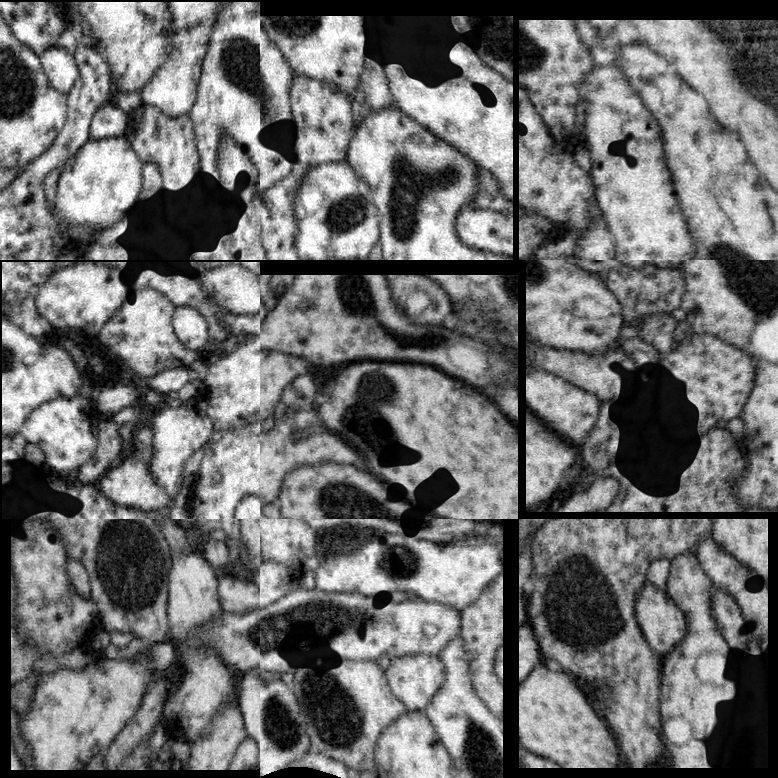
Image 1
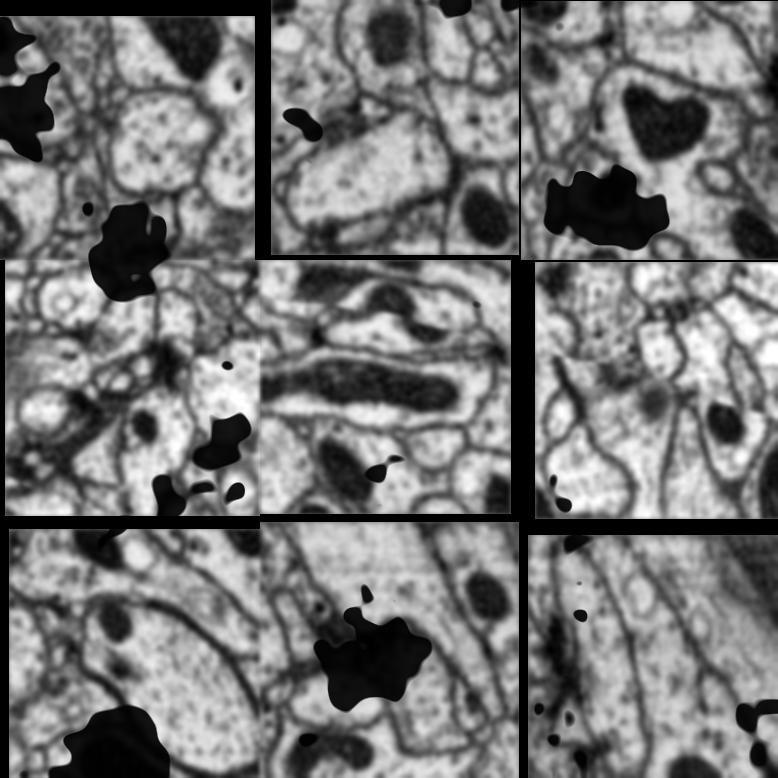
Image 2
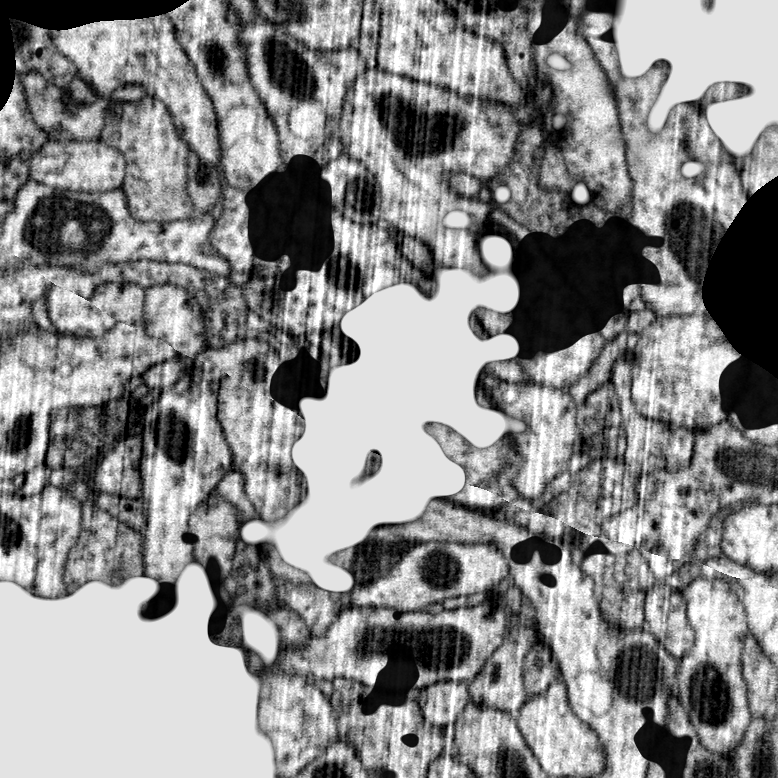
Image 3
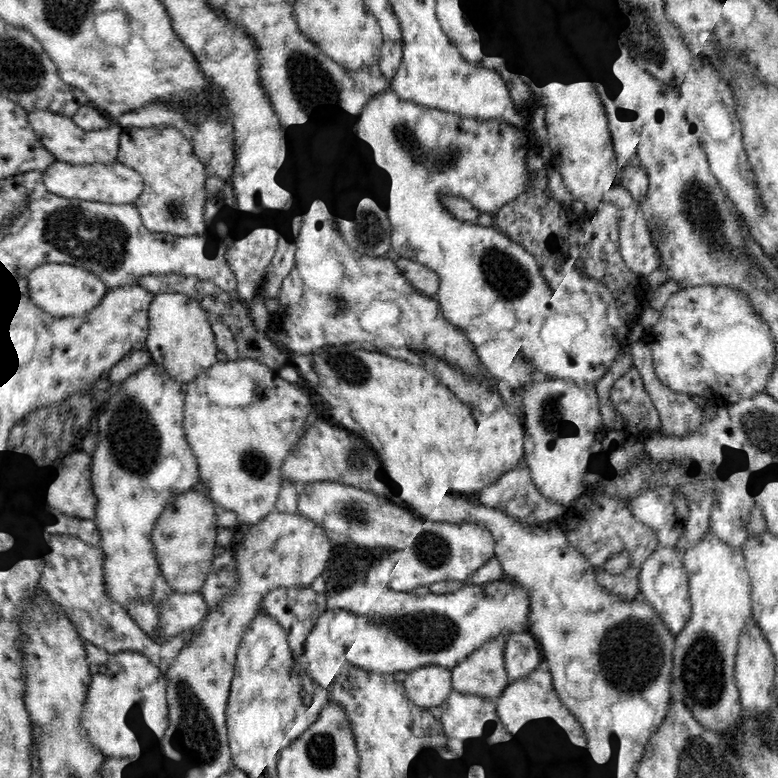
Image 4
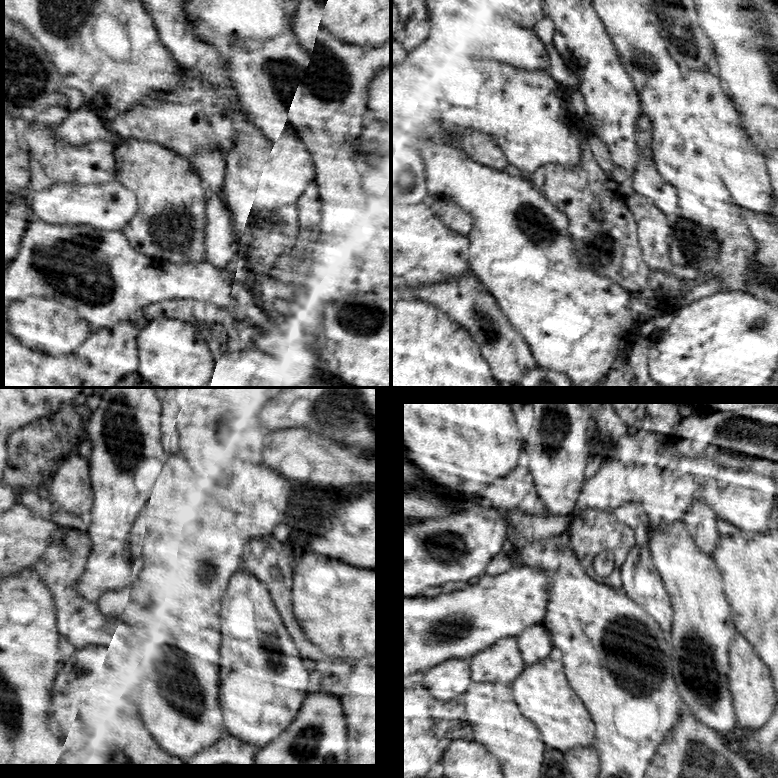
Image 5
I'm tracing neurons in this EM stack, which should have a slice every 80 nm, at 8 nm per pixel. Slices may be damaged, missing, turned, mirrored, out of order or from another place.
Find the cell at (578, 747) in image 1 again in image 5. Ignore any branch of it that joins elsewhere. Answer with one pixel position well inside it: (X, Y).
(545, 696)

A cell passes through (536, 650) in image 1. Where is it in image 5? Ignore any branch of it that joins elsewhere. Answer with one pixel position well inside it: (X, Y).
(534, 644)

